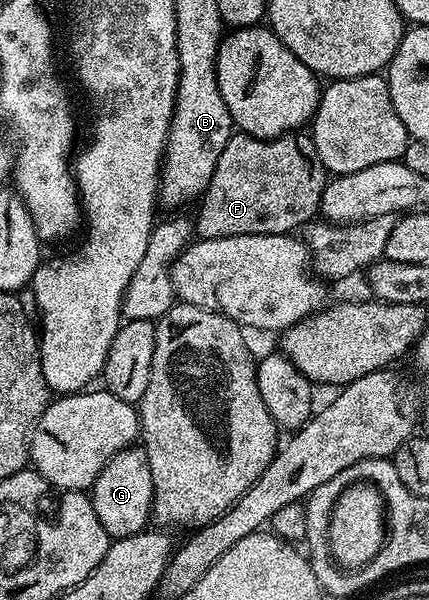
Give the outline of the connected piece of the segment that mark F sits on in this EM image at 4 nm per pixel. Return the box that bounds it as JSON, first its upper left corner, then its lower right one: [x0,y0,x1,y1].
[193,133,320,239]

